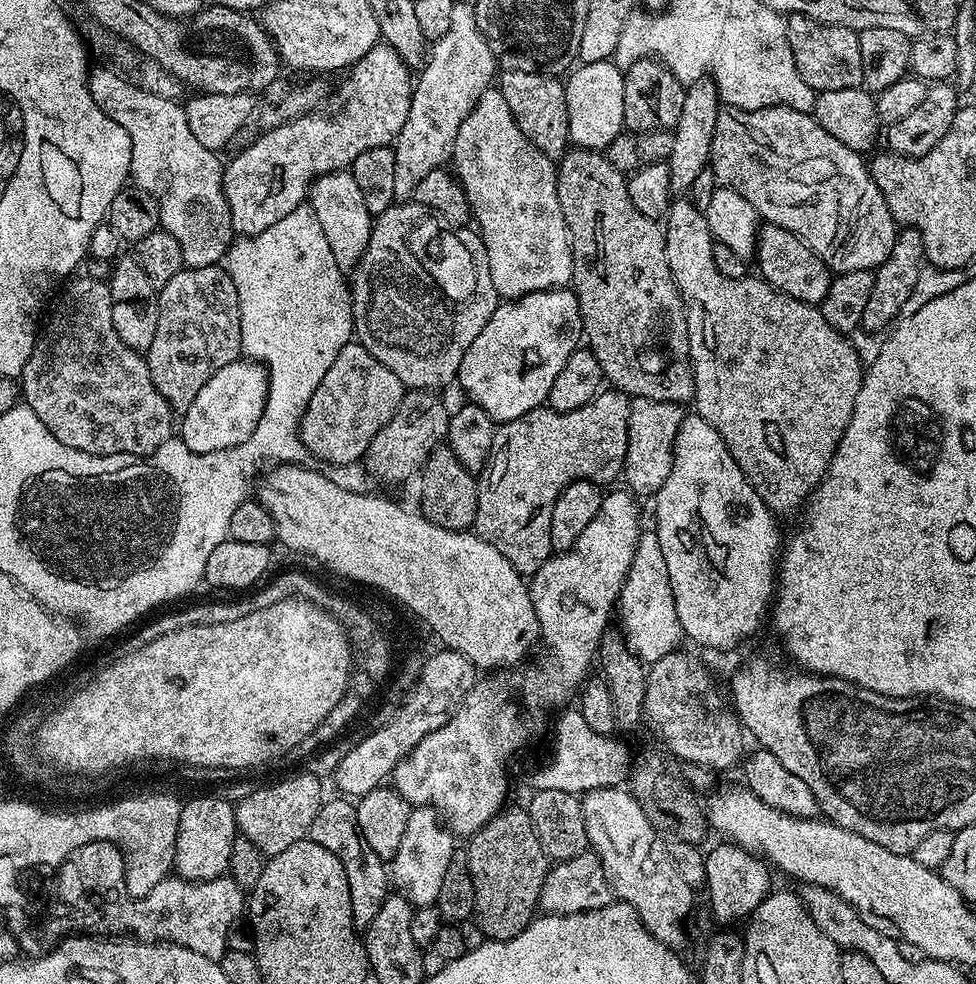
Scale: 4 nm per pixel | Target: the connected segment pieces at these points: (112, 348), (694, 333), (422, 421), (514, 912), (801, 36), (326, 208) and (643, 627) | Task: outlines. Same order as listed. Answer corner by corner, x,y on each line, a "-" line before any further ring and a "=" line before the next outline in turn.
87,274
81,276
81,280
73,279
63,289
64,297
56,313
49,318
48,325
46,320
37,335
34,354
30,354
26,370
18,377
23,403
42,418
46,430
50,430
62,446
95,456
123,452
131,456
149,456
162,442
173,439
174,413
166,398
158,394
158,386
154,386
154,378
150,378
147,359
118,338
118,330
114,330
111,287
=
673,199
668,206
667,220
668,224
663,225
666,262
680,291
684,313
688,316
688,357
692,359
692,373
696,383
695,415
701,416
706,422
710,422
710,426
714,426
714,430
718,430
734,462
738,462
742,474
754,486
754,490
771,512
781,514
780,512
792,512
796,507
799,509
816,491
820,481
828,472
838,442
842,434
846,434
846,426
850,426
850,418
854,414
854,402
858,398
860,383
866,375
865,365
861,364
851,339
834,326
830,326
830,322
826,322
826,318
820,313
817,305
807,304
798,298
790,298
790,294
782,294
777,288
771,288
766,283
761,283
760,288
756,288
757,281
751,275
742,278
726,278
726,274
721,274
718,266
714,266
714,250
712,249
714,237
708,225
708,217
698,205
692,203
691,199
=
432,390
405,391
398,410
390,418
390,422
386,426
382,426
382,430
378,430
378,434
374,434
374,442
370,442
368,455
362,461
363,467
373,481
385,480
388,484
400,484
403,480
410,479
411,476
412,479
419,477
432,451
441,447
442,441
448,434
450,408
447,408
436,396
439,395
=
505,807
482,830
478,830
467,841
466,851
470,862
470,878
474,878
474,902
476,910
474,919
482,934
489,940
509,940
522,930
537,915
540,895
542,894
542,884
546,882
546,874
550,867
548,855
539,851
539,842
534,836
521,838
518,834
512,834
513,828
531,829
532,819
528,817
527,811
523,807
=
802,13
787,17
786,38
802,74
802,82
818,94
824,91
845,90
847,87
859,88
862,85
862,56
858,51
858,32
842,25
824,24
811,20
=
348,170
319,176
308,189
306,200
322,226
322,234
326,234
326,242
330,242
334,262
338,262
341,272
351,273
370,242
374,223
373,216
366,210
366,202
362,198
358,182
354,182
352,173
=
644,530
640,533
638,555
634,558
618,601
618,620
619,616
624,641
645,665
658,662
658,658
666,658
666,654
681,647
682,633
674,606
670,573
666,570
666,558
662,555
662,546
655,531

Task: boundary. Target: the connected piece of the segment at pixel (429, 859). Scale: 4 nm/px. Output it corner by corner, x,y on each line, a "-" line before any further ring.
413,807
406,822
406,834
402,837
402,846
398,846
398,854
390,862
390,876
395,887
396,884
400,887
397,889
412,905
435,905
438,890
442,887
442,877
446,874
446,866
450,866
450,858
458,850
458,844
455,842
457,843
453,833
446,827
445,821
435,808

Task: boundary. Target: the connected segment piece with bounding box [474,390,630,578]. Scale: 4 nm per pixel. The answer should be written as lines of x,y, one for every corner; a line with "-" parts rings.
604,390
578,410
555,412
541,406
522,414
522,418
503,421
492,439
488,466
478,480
476,535
490,542
490,546
494,546
494,550
498,550
498,554
502,554
521,576
531,578
553,555
550,518
554,518
554,502
558,502
558,494
562,494
564,487
575,480
591,480
605,486
623,473
629,418
629,397
619,390

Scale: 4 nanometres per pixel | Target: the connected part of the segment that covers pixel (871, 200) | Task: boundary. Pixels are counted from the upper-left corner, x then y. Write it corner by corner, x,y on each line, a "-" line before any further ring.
775,104
764,109
738,109
724,106
721,107
718,122
714,126
710,167
716,175
717,181
723,187
733,188
738,194
742,194
742,198
746,198
746,202
750,202
750,206
754,206
756,215
761,221
774,226
782,226
782,230
790,230
790,234
797,236
803,244
810,246
810,250
814,250
814,254
818,254
818,258
822,258
822,262
831,272
839,274
850,270
875,270
879,268
882,262
886,262
886,254
890,254
890,249
894,247
896,241
898,231
896,219
890,214
890,210
886,206
886,198
882,198
882,190
878,190
869,165
864,159
865,157
861,153
844,146
842,142
828,134
818,124
815,116
807,112
799,112
781,104

